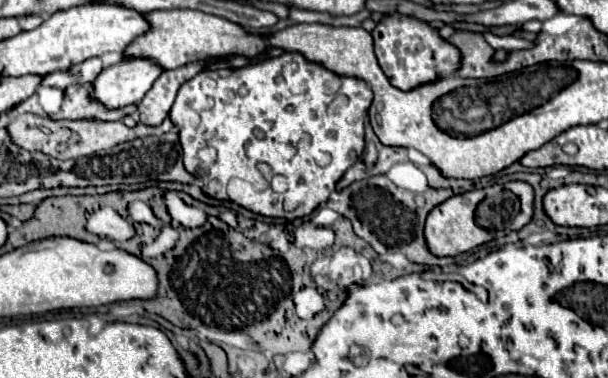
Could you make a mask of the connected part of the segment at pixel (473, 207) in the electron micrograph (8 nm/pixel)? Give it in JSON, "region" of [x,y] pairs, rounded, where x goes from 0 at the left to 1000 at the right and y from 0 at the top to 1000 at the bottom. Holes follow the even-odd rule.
{"region":[[[837,479],[831,489],[808,489],[788,505],[794,505],[794,526],[791,526],[791,511],[771,505],[771,511],[735,526],[722,548],[715,548],[715,558],[709,558],[699,590],[699,632],[712,675],[719,680],[758,675],[814,627],[827,627],[827,622],[837,622],[840,611],[854,611],[873,585],[880,505],[870,484]],[[857,563],[860,563],[860,579],[854,574]]]}

